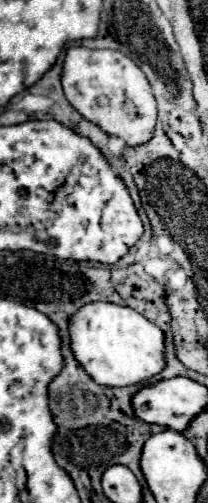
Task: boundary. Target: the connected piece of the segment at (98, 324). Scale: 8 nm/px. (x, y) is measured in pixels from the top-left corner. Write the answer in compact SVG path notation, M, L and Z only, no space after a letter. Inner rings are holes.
M111 302L85 304L81 310L77 310L71 316L69 332L71 332L71 348L73 348L75 358L79 360L79 364L85 368L85 372L97 384L119 386L119 388L135 386L135 384L141 384L141 382L153 378L167 366L167 362L165 362L165 332L157 324L149 322L145 316L135 312L133 308L119 308L117 304L111 304Z

